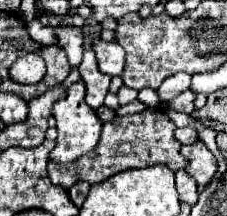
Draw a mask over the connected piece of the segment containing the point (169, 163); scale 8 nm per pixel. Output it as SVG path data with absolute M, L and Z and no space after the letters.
M144 109L142 113L136 113L136 115L114 117L112 121L104 123L100 143L98 147L94 147L94 151L66 165L50 161L48 163L50 181L54 185L60 185L62 189L70 189L78 181L88 181L94 185L126 169L142 169L150 165L166 165L172 171L186 169L186 159L182 159L180 155L182 145L174 139L174 129L176 125L170 121L168 115L164 115L162 109Z

